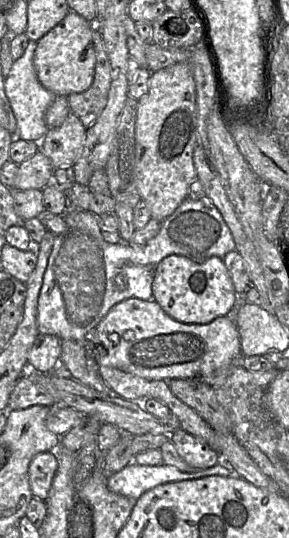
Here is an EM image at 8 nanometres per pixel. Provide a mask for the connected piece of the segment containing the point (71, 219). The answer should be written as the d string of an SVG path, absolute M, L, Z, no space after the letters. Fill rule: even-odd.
M204 196L200 200L196 201L186 198L171 215L169 215L165 220L161 222L161 227L158 234L144 245L134 245L124 242L113 244L106 242L102 237L102 230L100 228L99 218L90 211L80 209L68 209L62 216L64 216L64 219L68 225L68 229L63 235L57 235L54 238L52 249L48 257L48 263L43 275L43 281L40 288L37 305L37 328L39 334L55 335L60 340L86 340L89 332L104 318L108 311L114 305L123 300L129 298L153 300L152 281L154 278L154 273L159 262L165 257L169 255L181 255L193 260L194 262L202 263L212 256L218 256L220 258L223 258L228 252L236 250L236 245L229 227L224 221L220 211L207 196ZM118 274L124 275L126 279L126 286L124 289L119 289L115 287L114 279Z

